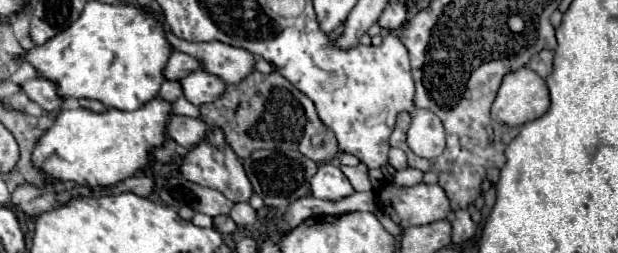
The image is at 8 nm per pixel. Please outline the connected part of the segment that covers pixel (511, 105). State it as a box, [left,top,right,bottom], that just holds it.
[491,66,549,126]

